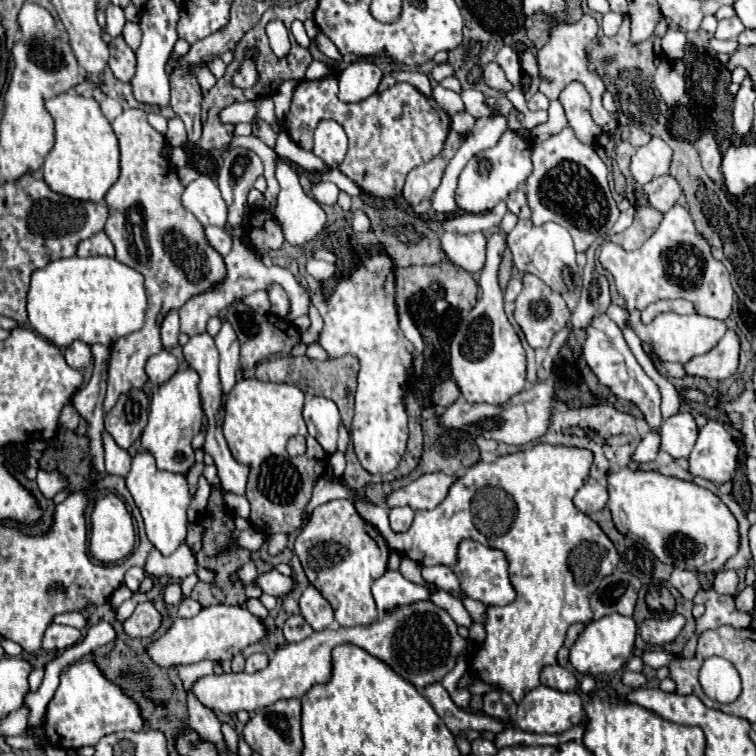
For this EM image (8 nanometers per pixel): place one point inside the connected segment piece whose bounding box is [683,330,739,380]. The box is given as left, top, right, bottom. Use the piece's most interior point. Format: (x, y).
(720, 362)

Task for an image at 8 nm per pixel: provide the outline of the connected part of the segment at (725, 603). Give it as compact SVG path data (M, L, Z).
M713 588L711 590L699 590L697 596L693 598L697 604L705 604L705 614L697 618L697 630L695 636L685 644L683 648L683 658L691 658L697 646L697 638L701 632L709 628L719 628L723 624L731 624L733 628L749 628L751 616L747 612L739 612L733 604L731 596L717 594Z

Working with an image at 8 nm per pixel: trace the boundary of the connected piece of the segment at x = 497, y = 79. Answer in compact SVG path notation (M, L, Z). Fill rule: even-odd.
M491 62L491 64L485 66L485 70L483 70L483 78L485 78L485 84L491 86L491 88L495 88L495 90L501 90L501 92L509 92L509 90L511 90L509 80L505 78L501 66L495 64L495 62Z

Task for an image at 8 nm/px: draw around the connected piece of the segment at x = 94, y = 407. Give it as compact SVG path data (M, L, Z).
M93 344L91 346L95 368L93 376L87 386L79 388L77 394L73 396L75 410L85 418L87 422L87 432L85 438L89 440L91 448L91 462L93 470L98 474L105 473L104 449L102 444L103 434L103 398L105 398L105 382L107 382L107 362L109 362L109 348L103 344Z

